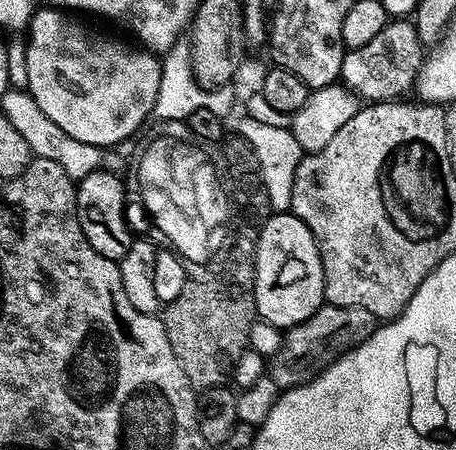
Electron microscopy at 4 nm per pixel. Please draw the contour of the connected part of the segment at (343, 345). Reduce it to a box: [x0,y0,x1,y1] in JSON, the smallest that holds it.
[269,304,377,391]

